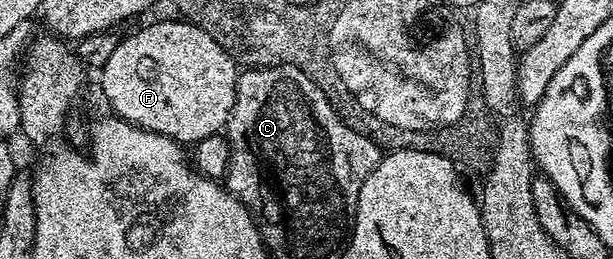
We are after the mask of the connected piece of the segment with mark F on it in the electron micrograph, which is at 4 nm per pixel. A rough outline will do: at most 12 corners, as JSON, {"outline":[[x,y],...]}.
{"outline":[[154,22],[100,71],[117,117],[179,144],[225,131],[240,66]]}

